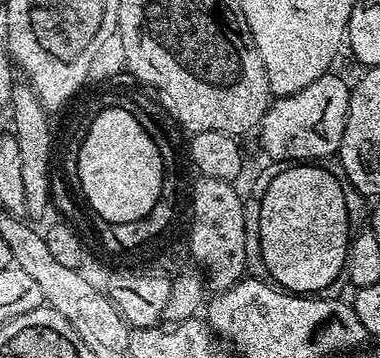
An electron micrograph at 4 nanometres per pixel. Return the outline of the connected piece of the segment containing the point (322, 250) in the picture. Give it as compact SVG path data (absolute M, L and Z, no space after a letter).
M286 168L284 178L272 182L272 190L262 190L262 258L275 285L305 296L321 292L338 276L348 260L348 221L344 186L324 168Z

